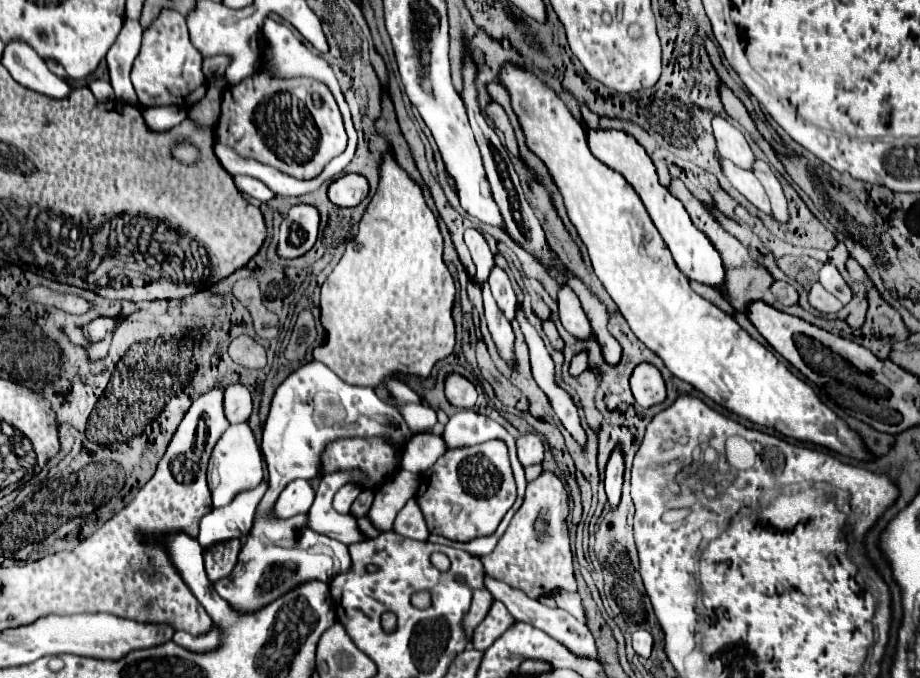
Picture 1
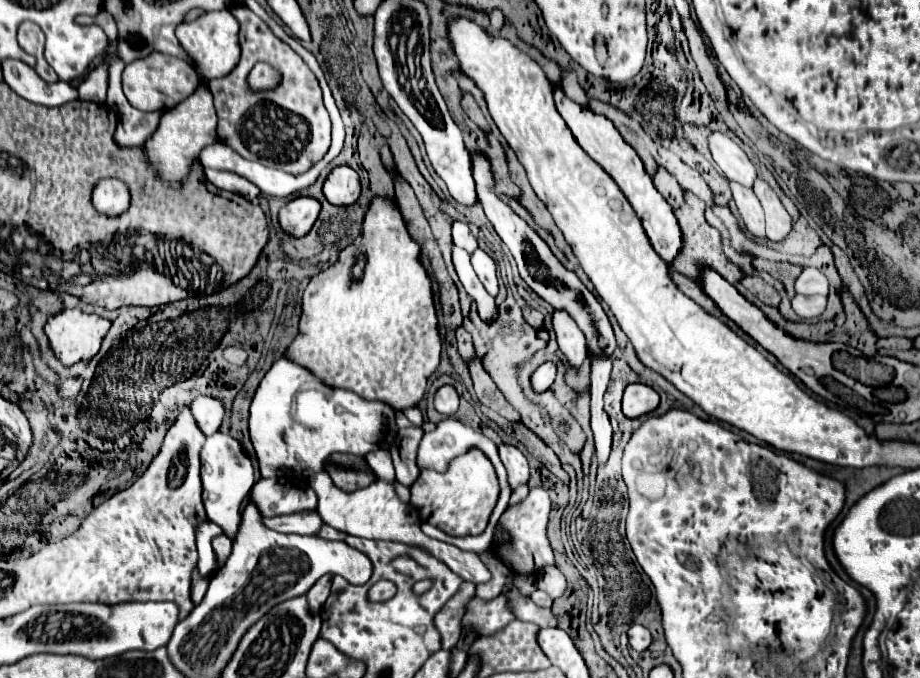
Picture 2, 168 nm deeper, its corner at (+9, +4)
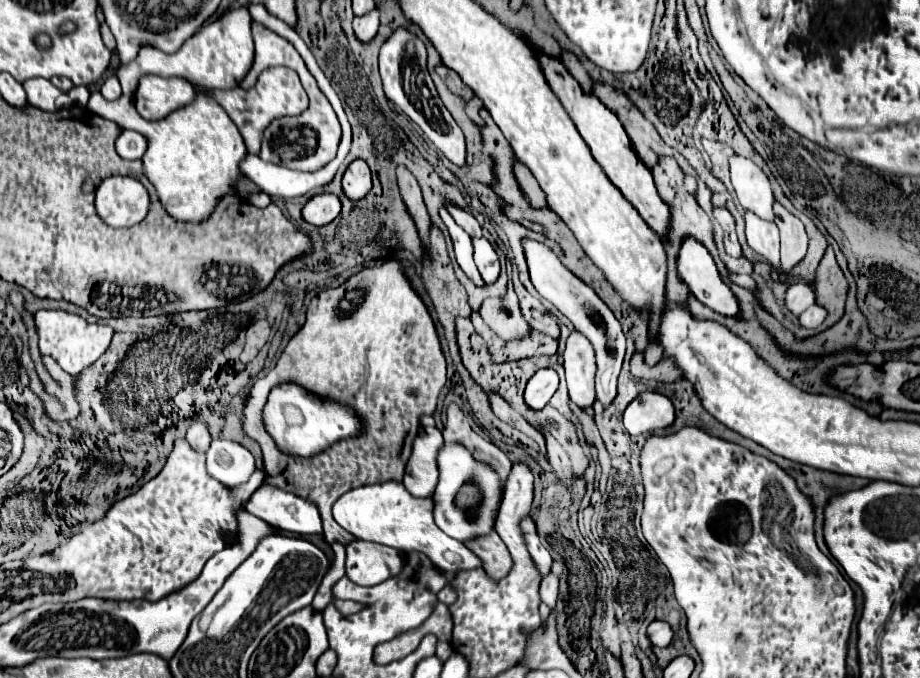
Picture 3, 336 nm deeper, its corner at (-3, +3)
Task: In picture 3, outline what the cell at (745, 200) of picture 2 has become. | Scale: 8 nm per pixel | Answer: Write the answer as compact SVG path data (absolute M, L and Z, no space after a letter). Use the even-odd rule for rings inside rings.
M745 212L747 222L747 242L749 246L765 256L773 268L779 266L779 230L775 228L775 222L759 220L759 216L753 216L753 212Z

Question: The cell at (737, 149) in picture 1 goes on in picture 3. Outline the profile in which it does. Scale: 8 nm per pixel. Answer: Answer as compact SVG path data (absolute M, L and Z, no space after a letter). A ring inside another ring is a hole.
M733 154L729 158L729 168L731 168L731 182L741 206L765 220L773 220L771 206L775 198L771 182L765 176L765 172L751 158L739 154Z

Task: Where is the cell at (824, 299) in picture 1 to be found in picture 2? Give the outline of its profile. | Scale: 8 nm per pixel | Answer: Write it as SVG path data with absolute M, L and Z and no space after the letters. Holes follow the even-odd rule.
M795 295L791 301L793 311L803 319L819 317L825 311L825 305L827 305L827 297L821 297L821 295L811 295L811 297Z

